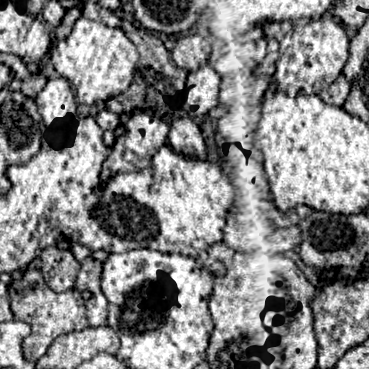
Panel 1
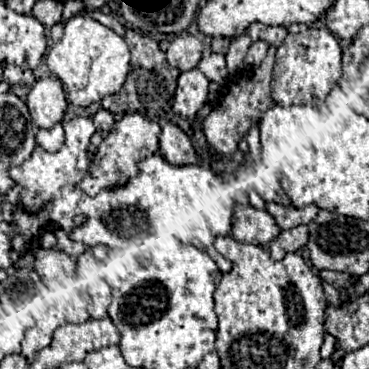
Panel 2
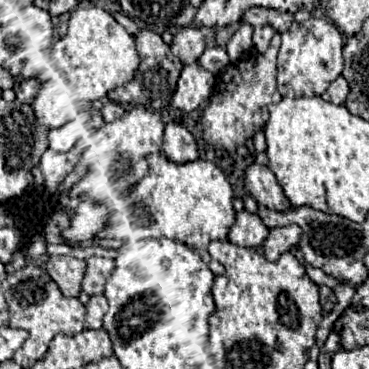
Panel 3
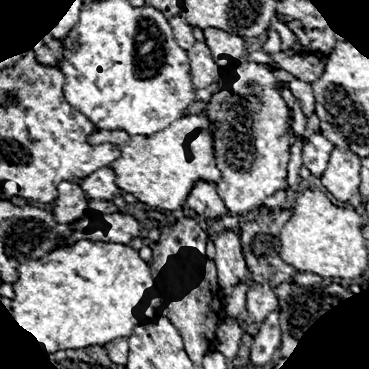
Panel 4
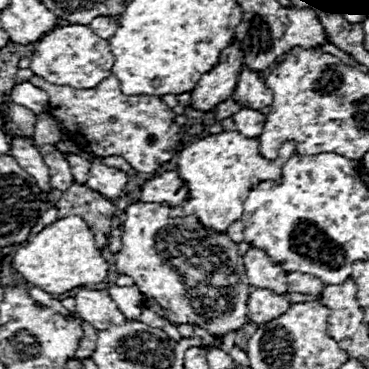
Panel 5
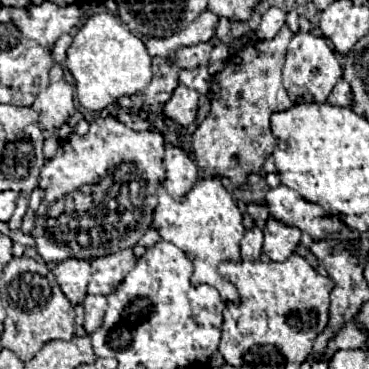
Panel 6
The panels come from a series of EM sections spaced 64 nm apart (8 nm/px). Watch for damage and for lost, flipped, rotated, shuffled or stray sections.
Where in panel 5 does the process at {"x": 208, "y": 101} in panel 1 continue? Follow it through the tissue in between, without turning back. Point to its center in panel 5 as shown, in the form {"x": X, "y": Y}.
{"x": 108, "y": 180}

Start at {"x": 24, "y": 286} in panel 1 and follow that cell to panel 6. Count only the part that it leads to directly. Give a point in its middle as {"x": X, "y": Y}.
{"x": 37, "y": 311}

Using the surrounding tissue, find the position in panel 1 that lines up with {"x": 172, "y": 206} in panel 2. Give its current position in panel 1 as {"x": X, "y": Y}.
{"x": 178, "y": 205}

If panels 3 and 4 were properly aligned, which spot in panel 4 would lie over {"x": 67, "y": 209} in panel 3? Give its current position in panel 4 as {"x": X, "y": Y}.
{"x": 270, "y": 97}

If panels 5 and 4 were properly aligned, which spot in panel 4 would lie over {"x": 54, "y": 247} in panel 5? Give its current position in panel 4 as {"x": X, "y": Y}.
{"x": 318, "y": 254}

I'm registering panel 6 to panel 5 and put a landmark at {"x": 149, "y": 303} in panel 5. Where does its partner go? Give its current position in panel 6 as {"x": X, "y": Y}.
{"x": 64, "y": 153}

